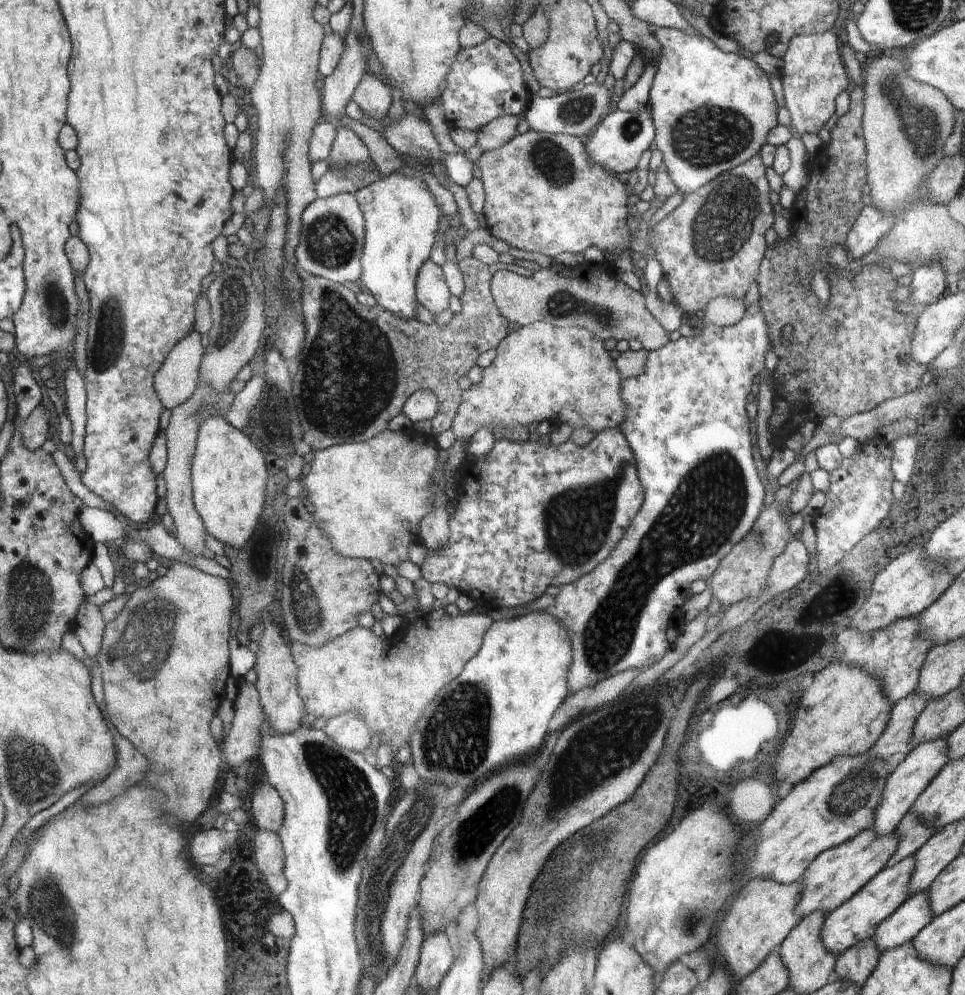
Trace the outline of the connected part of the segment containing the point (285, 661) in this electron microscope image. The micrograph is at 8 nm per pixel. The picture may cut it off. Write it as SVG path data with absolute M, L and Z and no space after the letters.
M270 622L264 624L264 632L258 640L258 652L255 653L256 662L253 668L257 672L257 682L254 686L260 696L260 704L268 721L275 729L283 733L296 730L302 723L300 716L304 714L303 697L299 694L299 679L297 664L290 654L290 649L282 634Z

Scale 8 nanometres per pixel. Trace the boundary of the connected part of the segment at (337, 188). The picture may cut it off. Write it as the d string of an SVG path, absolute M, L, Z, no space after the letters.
M321 160L311 165L311 173L315 182L315 190L320 199L339 195L340 193L354 194L378 178L376 164L372 165L359 180L334 175L331 171L328 171L326 162Z

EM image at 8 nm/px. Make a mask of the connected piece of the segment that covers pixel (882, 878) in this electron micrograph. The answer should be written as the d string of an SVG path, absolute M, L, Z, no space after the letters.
M910 855L893 865L887 865L882 872L867 882L854 897L844 901L842 905L826 914L826 922L821 934L825 947L839 956L850 949L852 945L874 937L878 926L886 921L910 896L909 886L916 870L916 864L915 856Z

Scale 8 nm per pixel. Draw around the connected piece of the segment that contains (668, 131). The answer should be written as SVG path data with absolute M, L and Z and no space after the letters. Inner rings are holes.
M658 27L653 33L662 47L649 92L656 146L678 190L691 193L760 152L768 132L778 124L778 104L768 76L756 61L736 56L736 53L725 53L701 34L690 36L670 27Z

